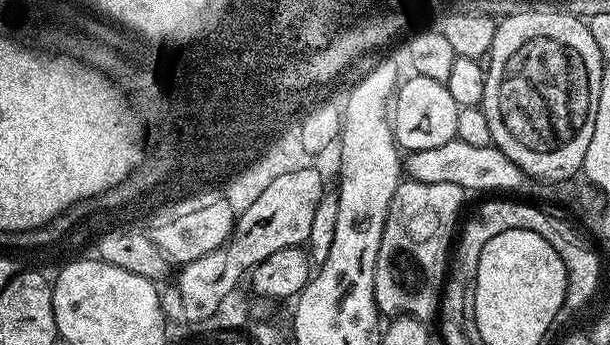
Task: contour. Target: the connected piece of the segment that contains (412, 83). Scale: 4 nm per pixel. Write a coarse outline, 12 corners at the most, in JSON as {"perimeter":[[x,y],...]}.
{"perimeter":[[399,83],[390,118],[404,152],[456,137],[460,109],[445,83]]}

